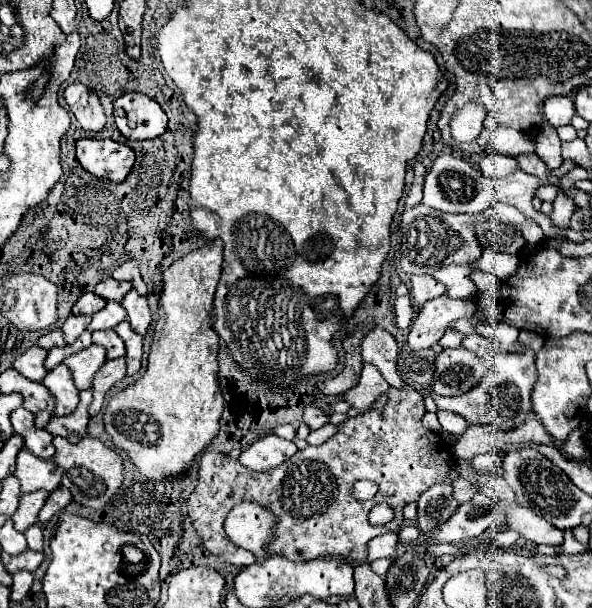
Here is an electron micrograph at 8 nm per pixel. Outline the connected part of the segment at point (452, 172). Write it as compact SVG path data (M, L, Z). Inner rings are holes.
M440 155L432 163L432 169L426 175L422 201L426 201L426 205L430 205L438 211L444 211L444 213L480 213L480 211L488 209L490 205L494 205L496 201L502 201L502 203L510 203L510 205L518 207L524 215L530 215L540 225L545 237L570 235L574 231L573 229L568 227L568 229L560 231L554 227L549 216L544 215L541 211L534 211L532 197L534 197L534 191L538 185L542 185L542 181L524 173L522 169L516 169L508 177L492 179L492 177L486 177L482 171L472 169L472 165L468 165L464 159L458 159L452 155Z

